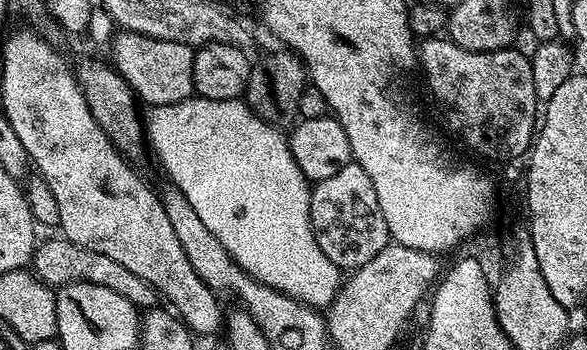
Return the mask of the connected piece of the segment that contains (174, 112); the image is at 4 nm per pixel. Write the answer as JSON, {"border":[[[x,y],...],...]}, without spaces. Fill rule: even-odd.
{"border":[[[241,98],[193,103],[159,106],[147,116],[147,144],[153,147],[162,170],[169,175],[168,183],[185,195],[203,226],[219,238],[248,276],[285,296],[301,300],[308,308],[328,309],[342,286],[343,272],[319,250],[319,242],[315,242],[309,221],[311,181],[295,162],[286,133],[260,120]]]}

